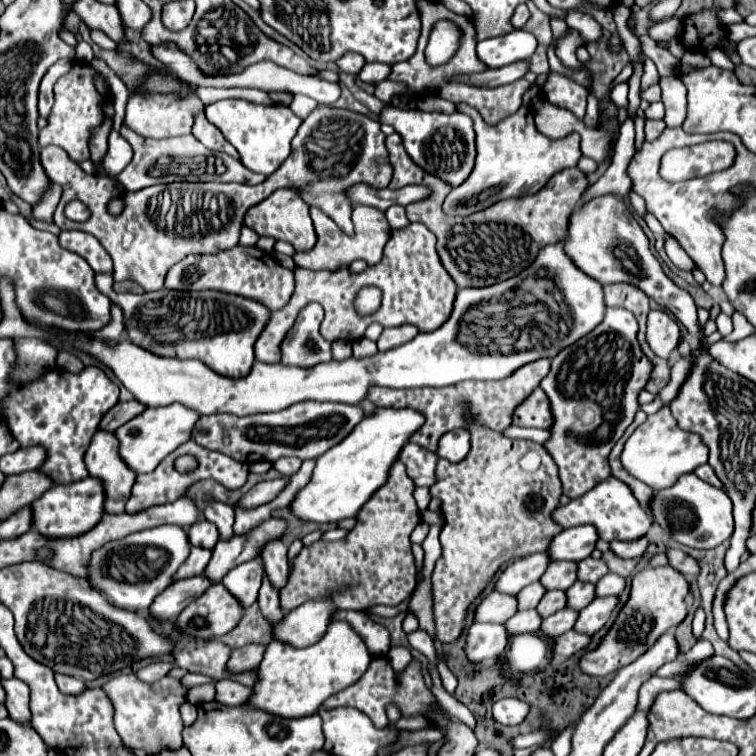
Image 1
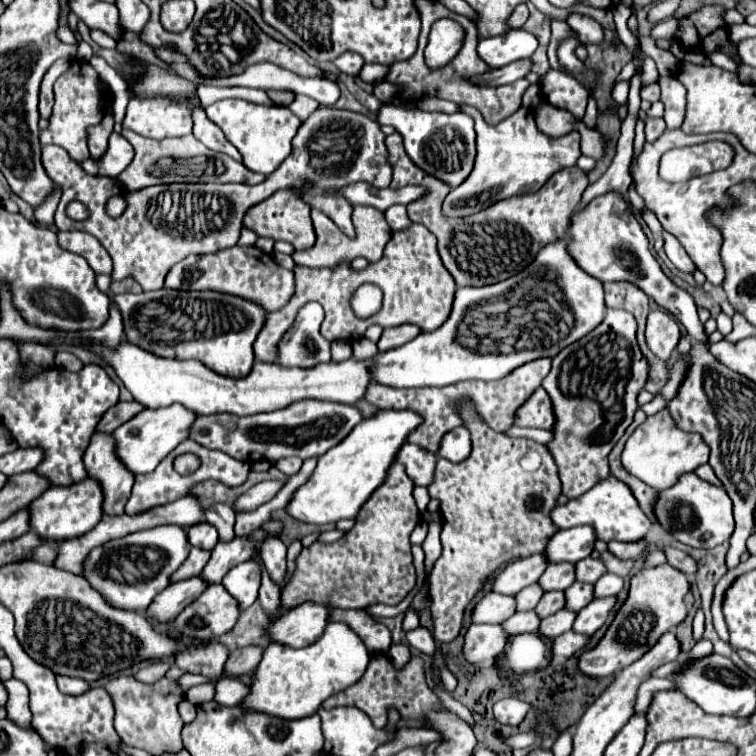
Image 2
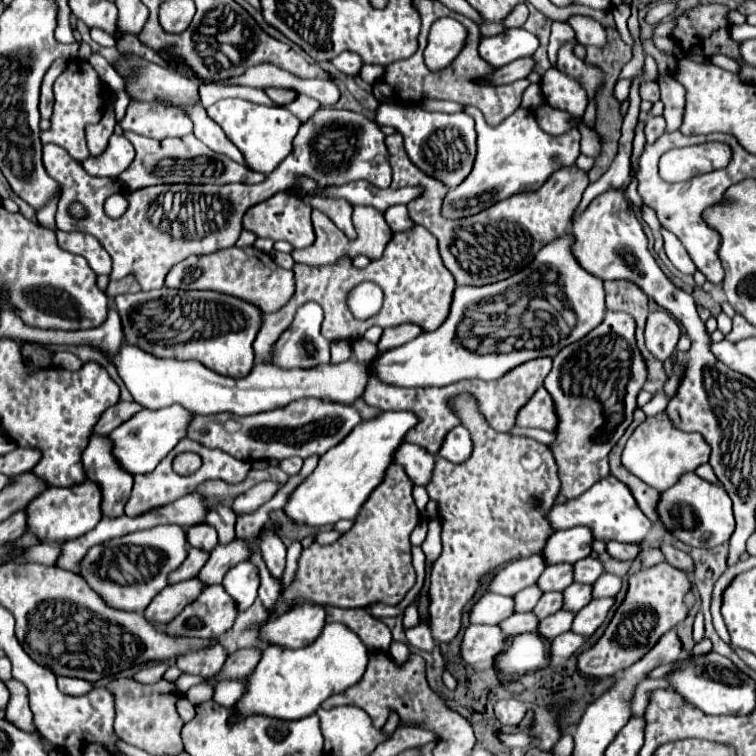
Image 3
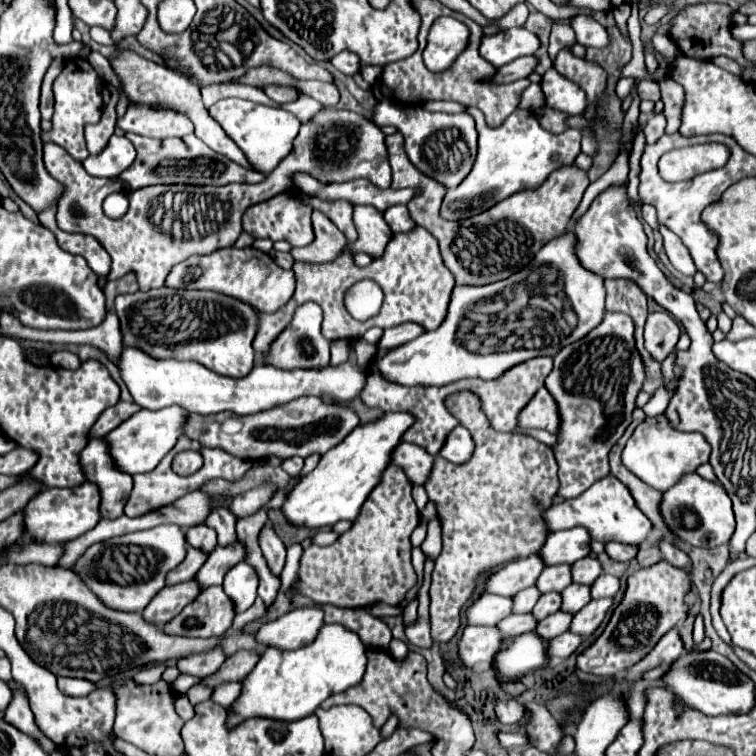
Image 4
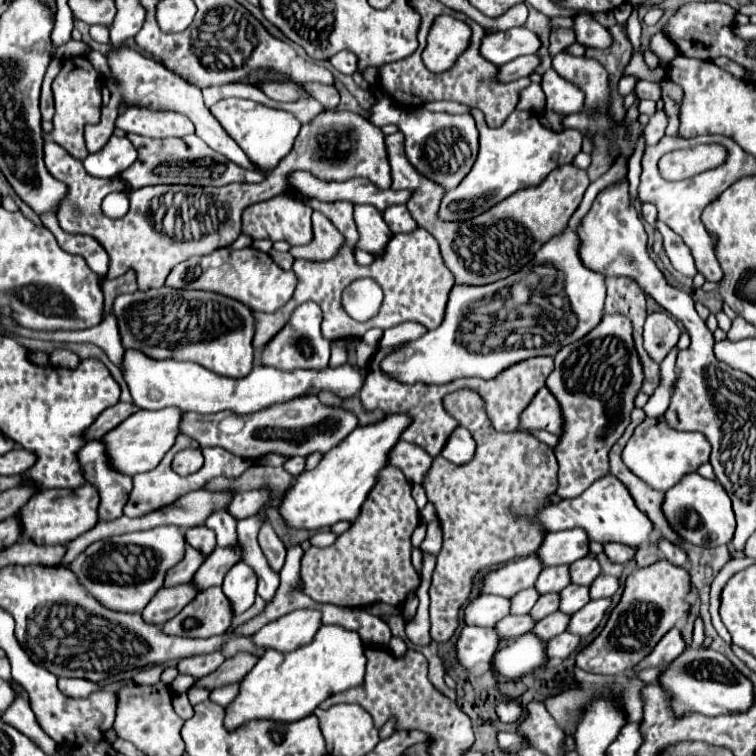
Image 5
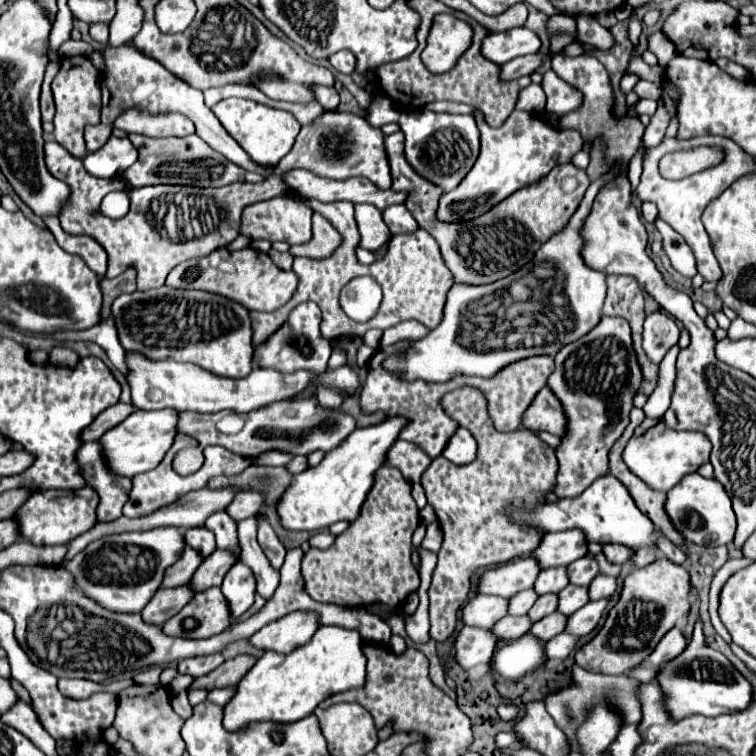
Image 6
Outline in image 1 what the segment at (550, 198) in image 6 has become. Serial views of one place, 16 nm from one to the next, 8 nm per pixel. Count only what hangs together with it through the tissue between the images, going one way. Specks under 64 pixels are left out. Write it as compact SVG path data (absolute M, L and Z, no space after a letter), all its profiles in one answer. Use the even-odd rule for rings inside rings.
M397 132L386 138L386 148L390 152L390 162L394 168L394 178L388 184L390 189L402 188L408 184L428 184L428 188L432 188L432 196L428 200L422 200L420 204L408 204L406 218L412 222L422 222L436 234L436 252L440 256L440 262L458 288L492 286L502 280L510 280L526 270L536 260L540 248L556 244L564 240L564 236L568 236L568 216L574 212L582 192L588 186L586 176L578 168L570 168L552 176L552 180L532 196L504 200L472 216L454 218L442 212L442 202L450 194L452 186L414 164L414 160L406 154L402 138Z

